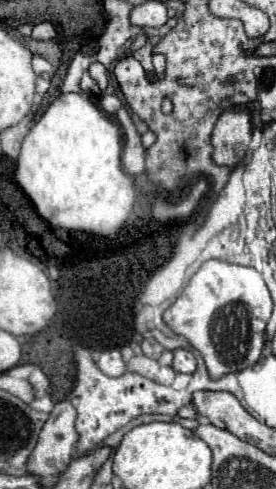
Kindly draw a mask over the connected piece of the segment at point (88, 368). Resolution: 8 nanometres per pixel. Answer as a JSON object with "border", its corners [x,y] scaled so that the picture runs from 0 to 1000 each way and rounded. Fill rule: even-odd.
{"border":[[[290,712],[275,720],[275,744],[283,744],[283,769],[275,769],[275,793],[254,806],[254,818],[268,834],[283,834],[283,855],[275,855],[275,879],[283,879],[283,920],[333,920],[355,912],[391,888],[413,888],[428,875],[457,871],[471,859],[486,859],[507,847],[616,847],[630,851],[652,830],[681,826],[696,814],[696,802],[710,798],[819,798],[841,802],[870,822],[877,802],[862,789],[862,777],[848,765],[819,765],[804,773],[761,773],[746,744],[732,740],[732,724],[717,728],[717,757],[696,769],[696,781],[667,798],[630,798],[616,789],[572,785],[529,769],[507,769],[493,761],[457,761],[449,769],[399,773],[355,757],[355,748],[333,740],[319,716]]]}

